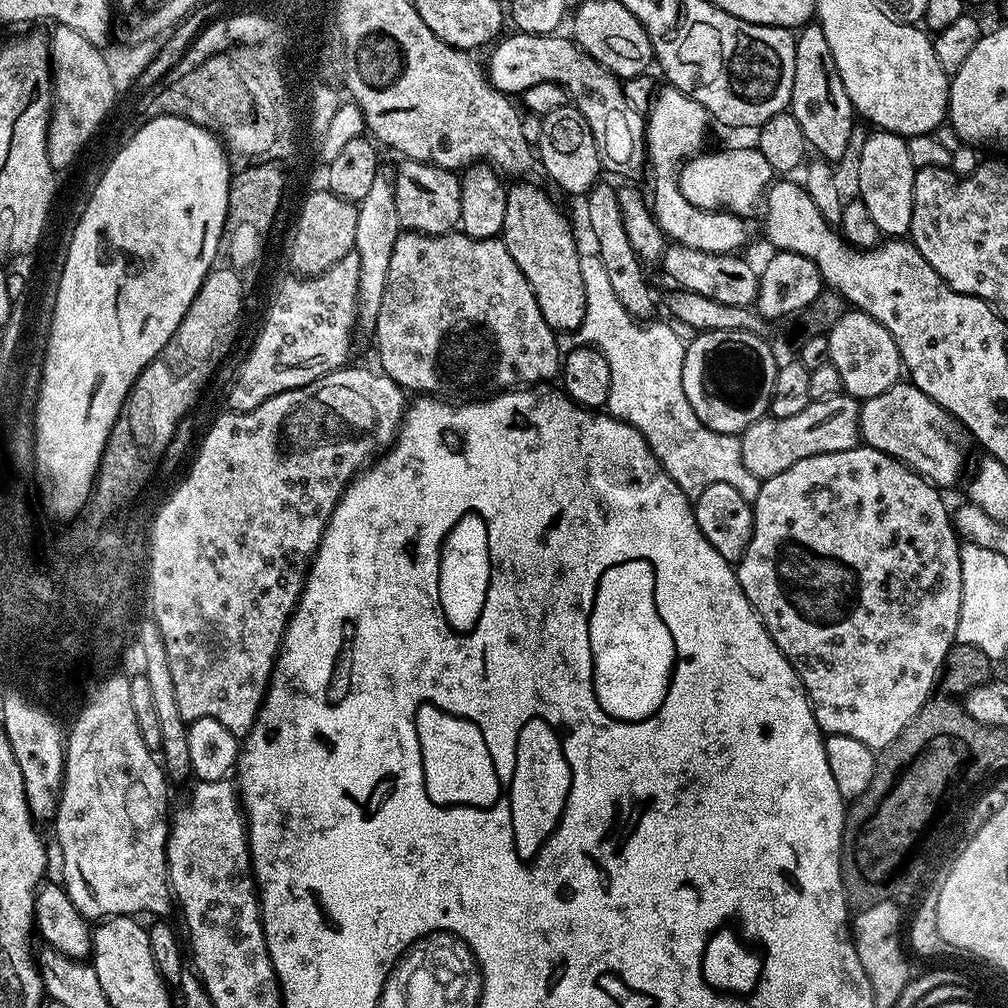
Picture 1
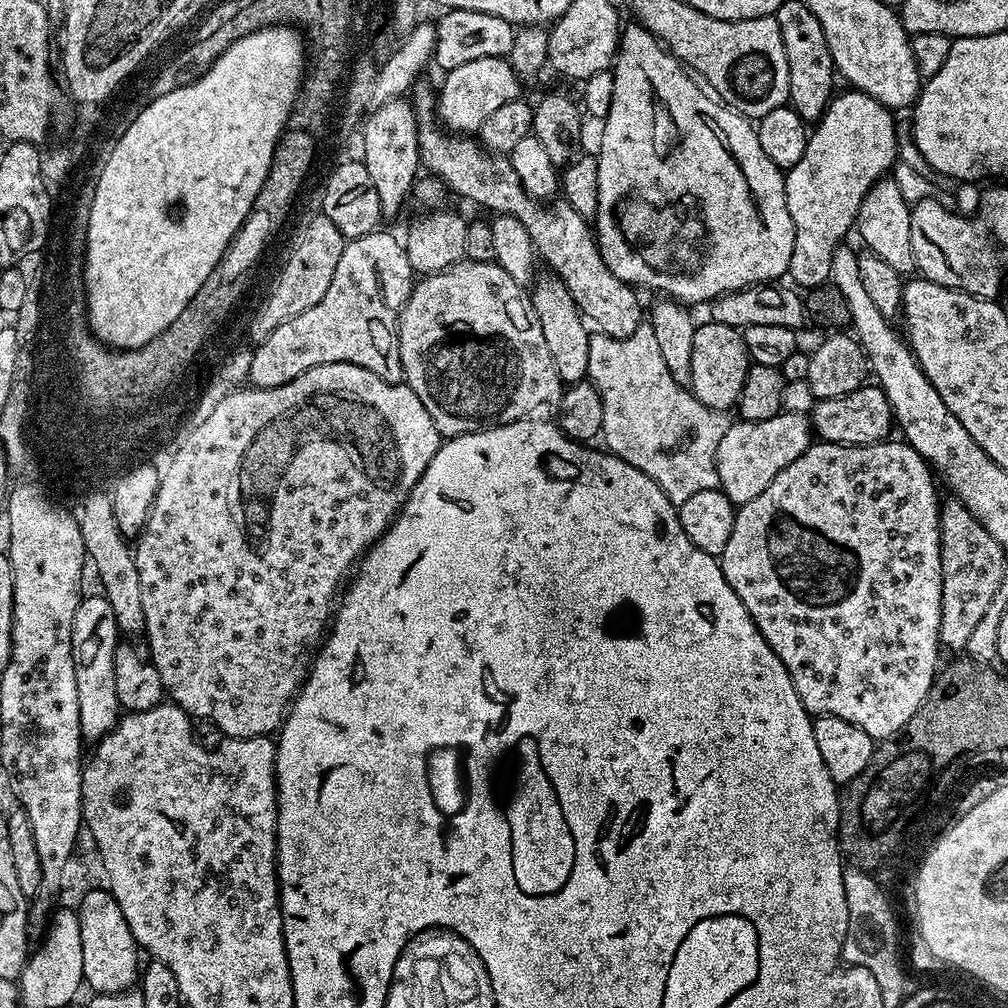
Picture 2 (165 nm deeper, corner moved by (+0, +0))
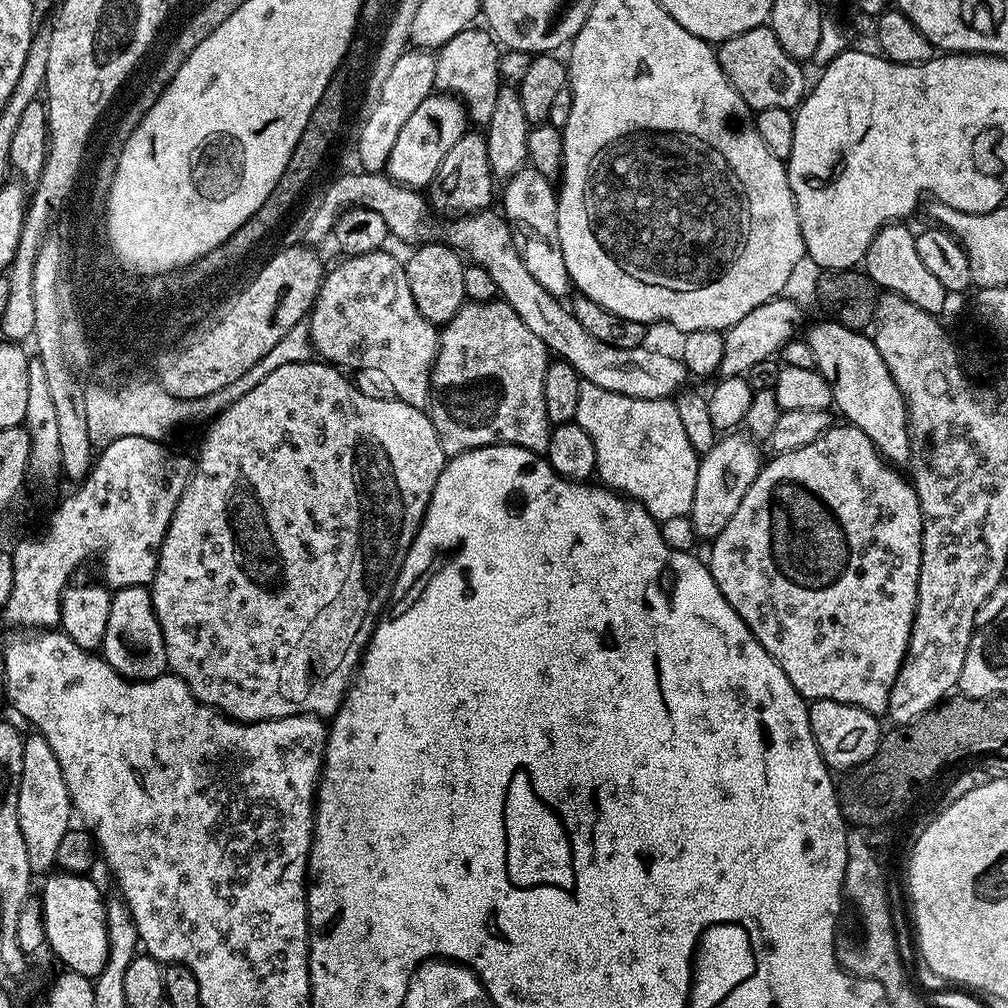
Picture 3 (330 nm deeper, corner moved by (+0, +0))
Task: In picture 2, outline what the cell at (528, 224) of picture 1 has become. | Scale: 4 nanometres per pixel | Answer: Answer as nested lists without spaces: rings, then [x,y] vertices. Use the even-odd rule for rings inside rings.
[[[547,274],[540,281],[535,281],[536,289],[531,289],[530,299],[538,314],[538,322],[542,326],[542,338],[546,342],[546,350],[550,362],[558,378],[565,384],[578,384],[587,377],[590,362],[589,325],[580,315],[578,306],[569,298],[560,279],[555,274]]]

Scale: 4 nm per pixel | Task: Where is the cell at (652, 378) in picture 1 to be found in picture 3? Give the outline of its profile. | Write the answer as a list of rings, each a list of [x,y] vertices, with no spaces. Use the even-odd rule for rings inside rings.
[[[581,383],[578,390],[578,414],[574,423],[582,426],[582,430],[590,434],[590,442],[594,442],[595,475],[601,485],[643,504],[658,522],[666,518],[682,518],[691,513],[694,506],[694,486],[698,486],[701,453],[696,452],[690,444],[690,438],[686,438],[686,429],[678,419],[678,410],[671,399],[630,398],[614,394],[610,390],[602,390],[602,386]]]

